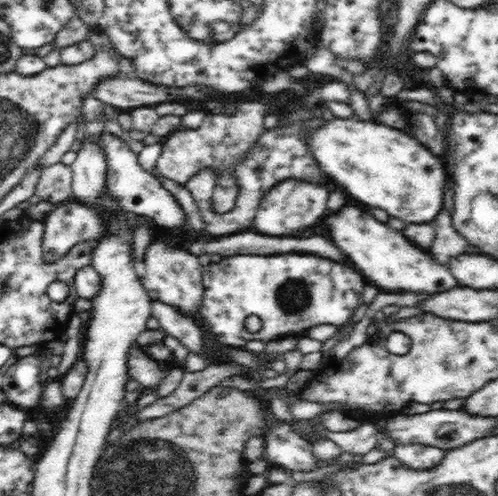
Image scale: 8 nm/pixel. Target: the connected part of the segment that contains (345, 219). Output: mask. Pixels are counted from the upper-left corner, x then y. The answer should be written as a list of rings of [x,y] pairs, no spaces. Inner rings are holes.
[[[346,204],[342,210],[334,211],[334,214],[326,216],[326,226],[330,232],[330,239],[338,245],[338,248],[350,256],[358,270],[370,284],[382,288],[388,292],[446,292],[454,288],[454,276],[446,266],[436,264],[428,254],[424,254],[420,247],[416,247],[402,231],[396,232],[386,224],[380,224],[372,212],[356,206]]]

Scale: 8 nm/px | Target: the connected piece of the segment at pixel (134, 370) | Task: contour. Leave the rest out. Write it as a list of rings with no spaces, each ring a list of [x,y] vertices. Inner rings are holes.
[[[137,344],[128,352],[128,377],[138,381],[144,388],[157,387],[164,380],[167,368],[168,363],[148,358],[144,352],[140,352]]]

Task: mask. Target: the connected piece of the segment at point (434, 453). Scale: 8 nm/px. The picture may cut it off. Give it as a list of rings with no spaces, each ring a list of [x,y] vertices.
[[[420,443],[397,444],[393,448],[393,456],[412,469],[428,469],[437,465],[445,452],[445,449],[434,445]]]

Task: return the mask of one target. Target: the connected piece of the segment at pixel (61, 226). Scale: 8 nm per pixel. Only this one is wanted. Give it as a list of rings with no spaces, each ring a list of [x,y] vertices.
[[[74,200],[56,205],[42,221],[42,257],[48,263],[57,261],[80,242],[104,236],[104,214]]]

